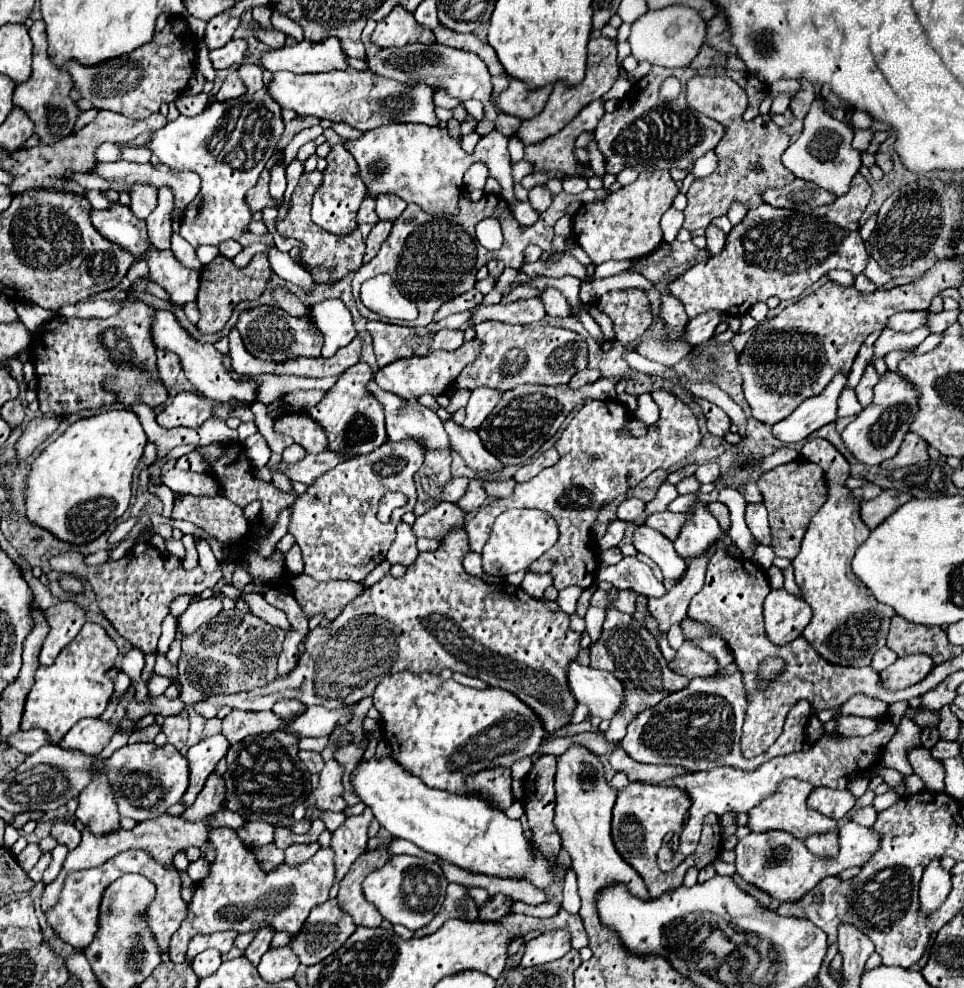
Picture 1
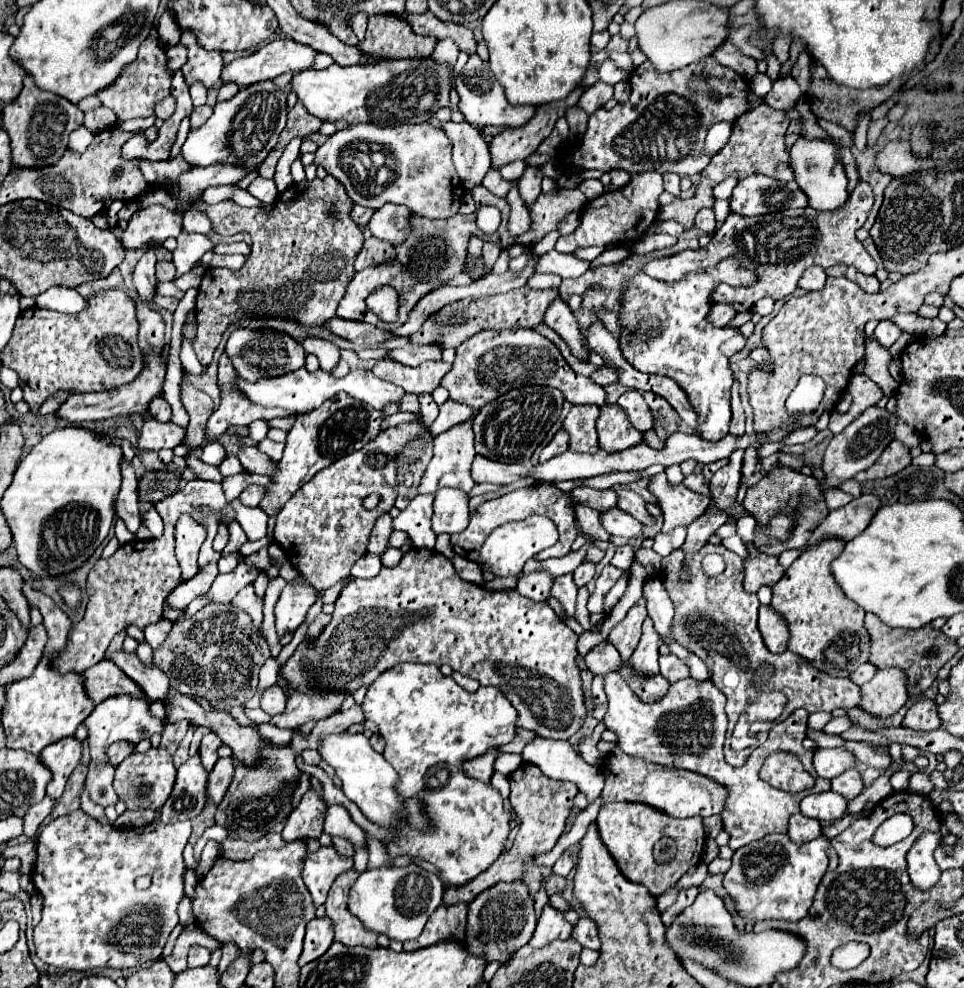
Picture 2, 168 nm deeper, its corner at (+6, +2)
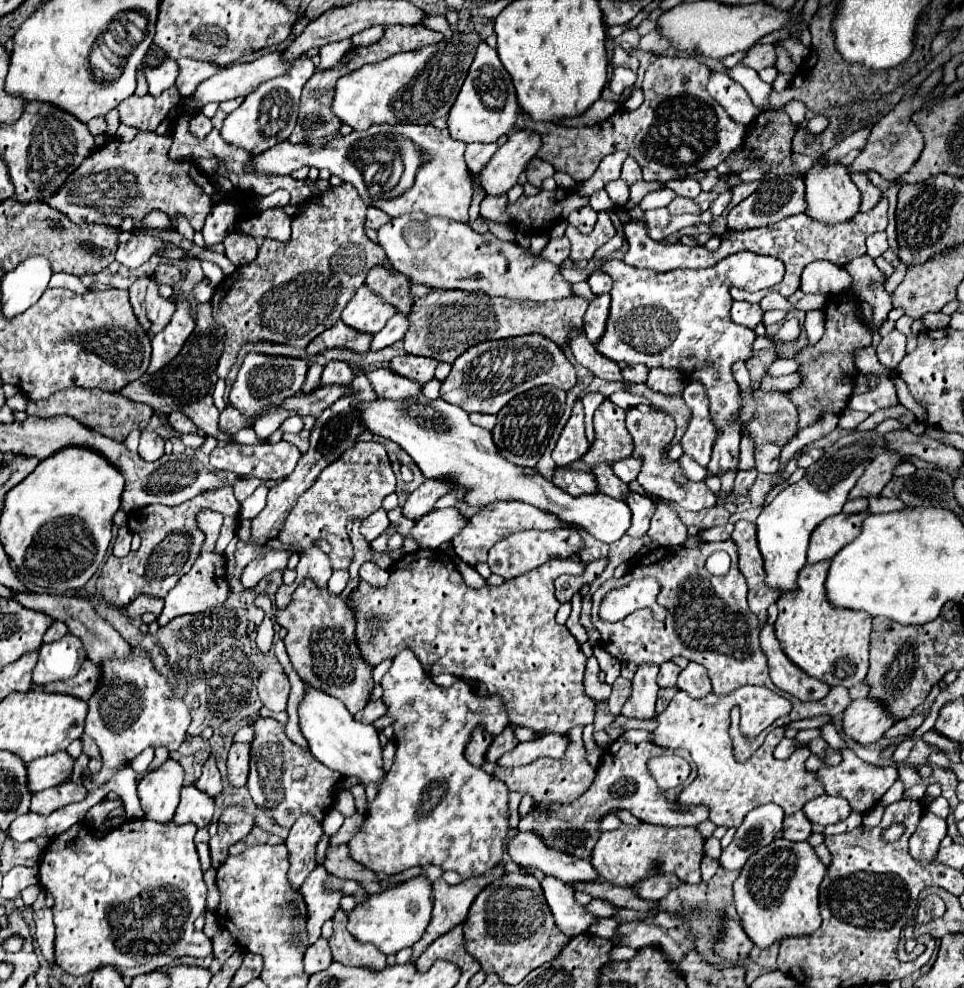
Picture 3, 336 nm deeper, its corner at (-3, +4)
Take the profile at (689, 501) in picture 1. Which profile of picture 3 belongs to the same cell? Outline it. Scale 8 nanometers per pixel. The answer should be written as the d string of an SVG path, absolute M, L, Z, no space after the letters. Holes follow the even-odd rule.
M633 493L629 499L625 499L627 505L631 507L631 513L633 513L633 519L631 519L631 527L629 527L629 535L631 537L641 537L647 533L647 525L651 521L651 517L655 515L657 511L657 503L645 495L639 495L639 493Z

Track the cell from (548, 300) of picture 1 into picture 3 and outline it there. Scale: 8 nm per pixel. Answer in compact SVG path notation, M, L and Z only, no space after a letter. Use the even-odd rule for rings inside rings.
M573 327L571 335L569 335L569 347L571 347L577 363L587 367L595 377L609 379L609 381L623 381L619 365L615 361L611 361L611 359L605 359L605 355L601 355L593 347L593 343L589 343L589 339L585 339L583 329Z

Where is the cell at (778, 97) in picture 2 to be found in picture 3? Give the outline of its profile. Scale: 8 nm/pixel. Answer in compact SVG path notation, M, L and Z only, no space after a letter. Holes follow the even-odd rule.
M793 101L793 103L789 103L787 107L785 107L785 111L789 113L789 117L791 117L791 121L793 123L801 123L803 119L805 119L805 113L807 113L807 107L801 103L801 101Z

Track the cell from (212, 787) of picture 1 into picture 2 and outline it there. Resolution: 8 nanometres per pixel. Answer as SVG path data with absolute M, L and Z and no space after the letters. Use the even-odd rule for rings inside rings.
M232 757L218 759L212 773L208 775L208 797L210 797L210 801L214 801L216 805L222 801L222 797L226 795L230 783L232 783L232 777L234 777L234 759Z

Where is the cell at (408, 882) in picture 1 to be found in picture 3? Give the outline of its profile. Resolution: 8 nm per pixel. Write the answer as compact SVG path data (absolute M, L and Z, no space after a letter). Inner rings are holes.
M419 875L395 887L387 887L379 893L367 895L365 901L355 905L355 909L349 913L347 929L355 939L363 943L365 941L373 943L379 951L391 955L401 951L403 947L415 945L421 939L425 927L429 925L431 911L433 911L433 883L425 875Z

